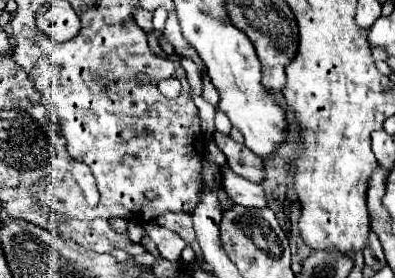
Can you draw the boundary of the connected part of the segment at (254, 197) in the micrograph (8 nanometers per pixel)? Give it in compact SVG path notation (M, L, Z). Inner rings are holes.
M228 166L222 168L222 186L234 204L248 206L248 208L266 206L266 196L262 186L234 174L234 170L230 170Z

